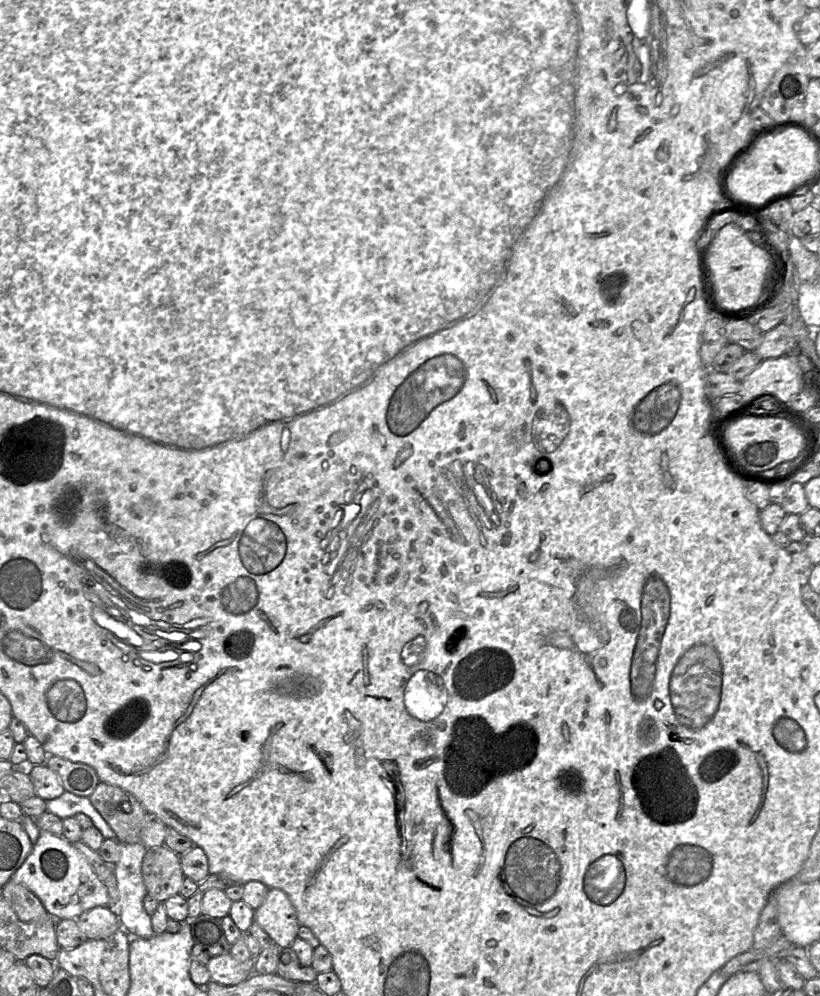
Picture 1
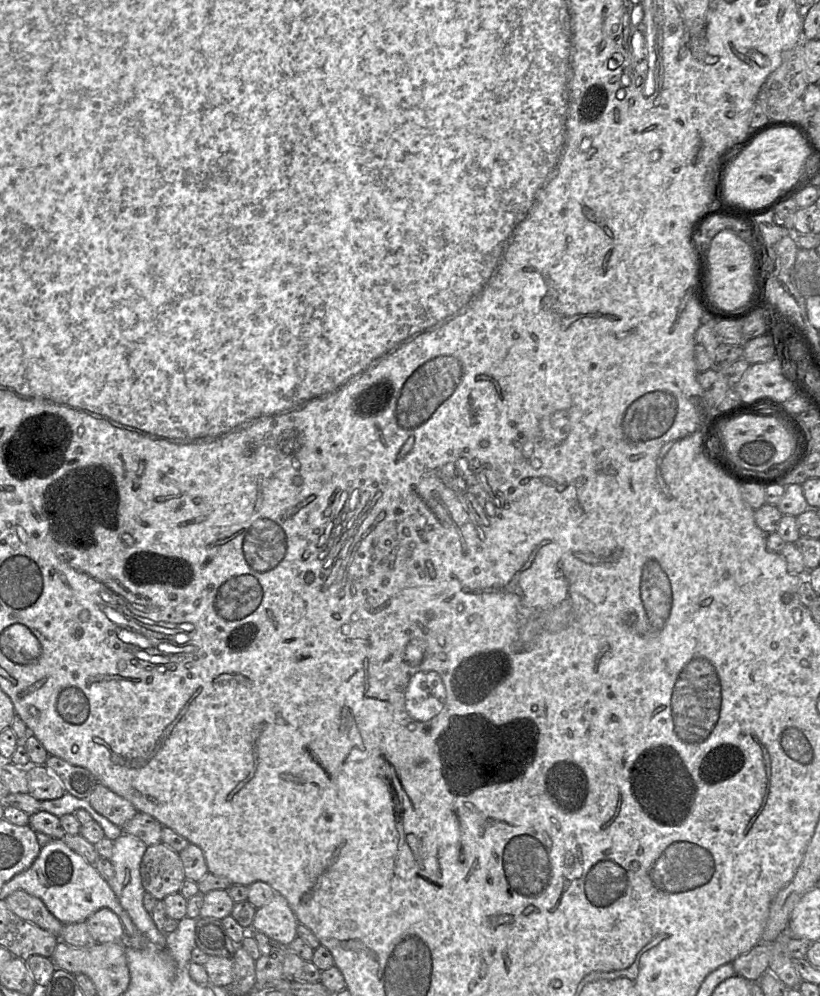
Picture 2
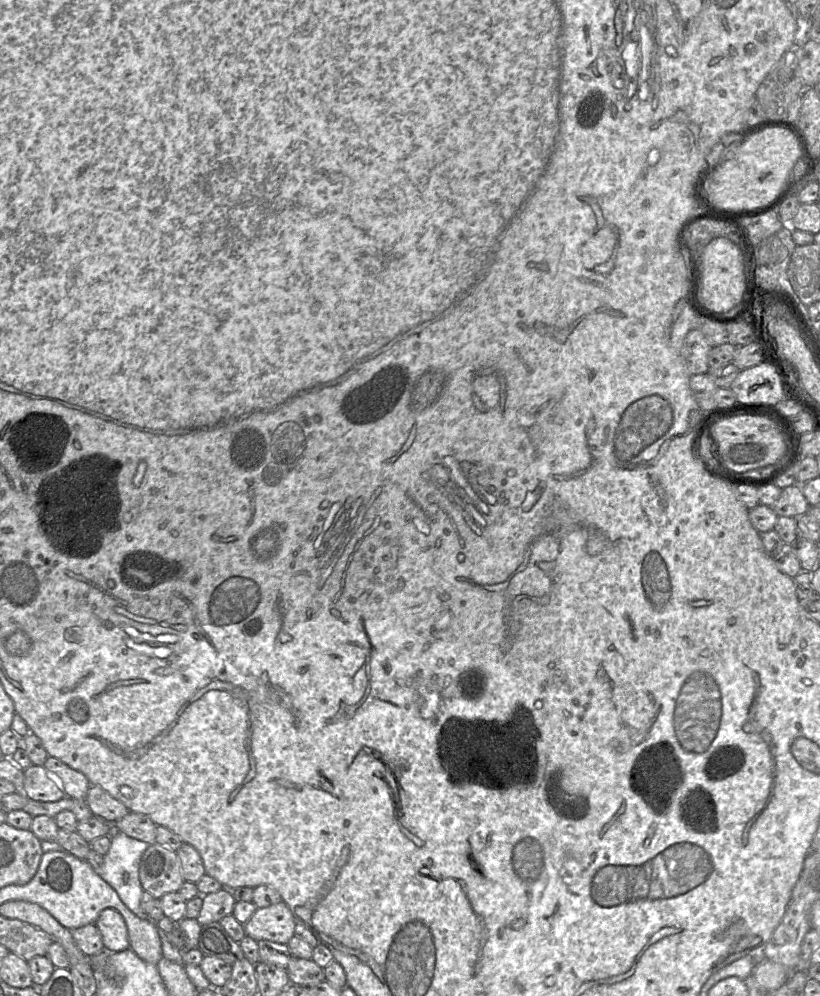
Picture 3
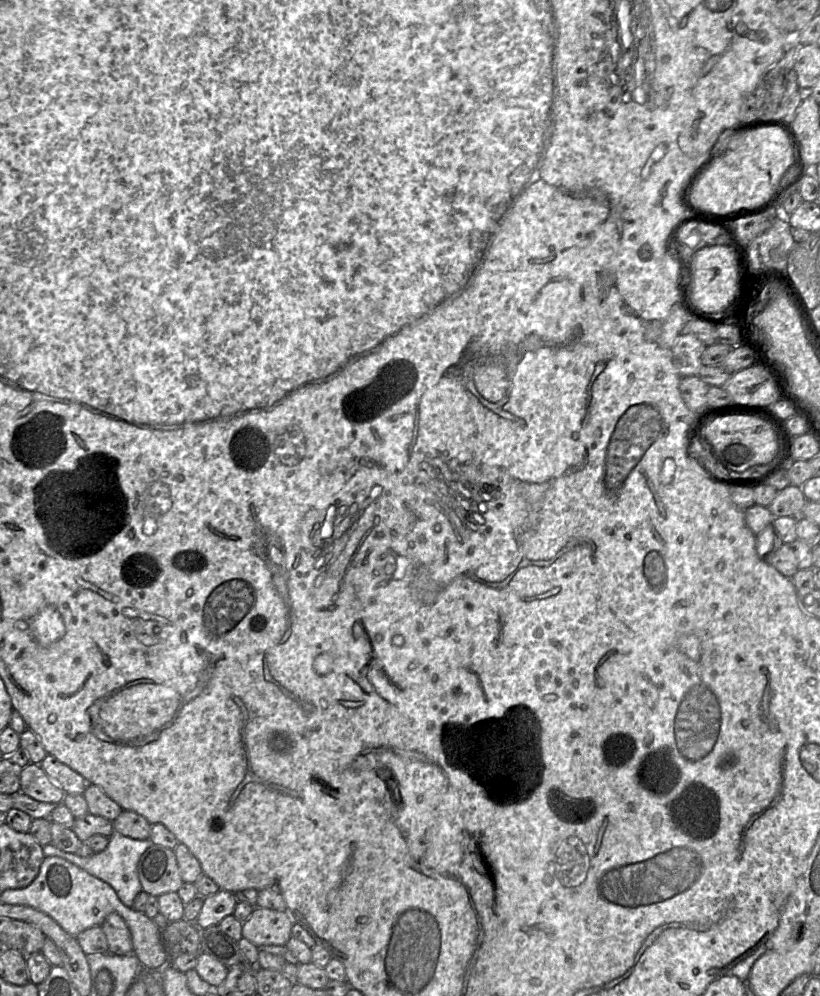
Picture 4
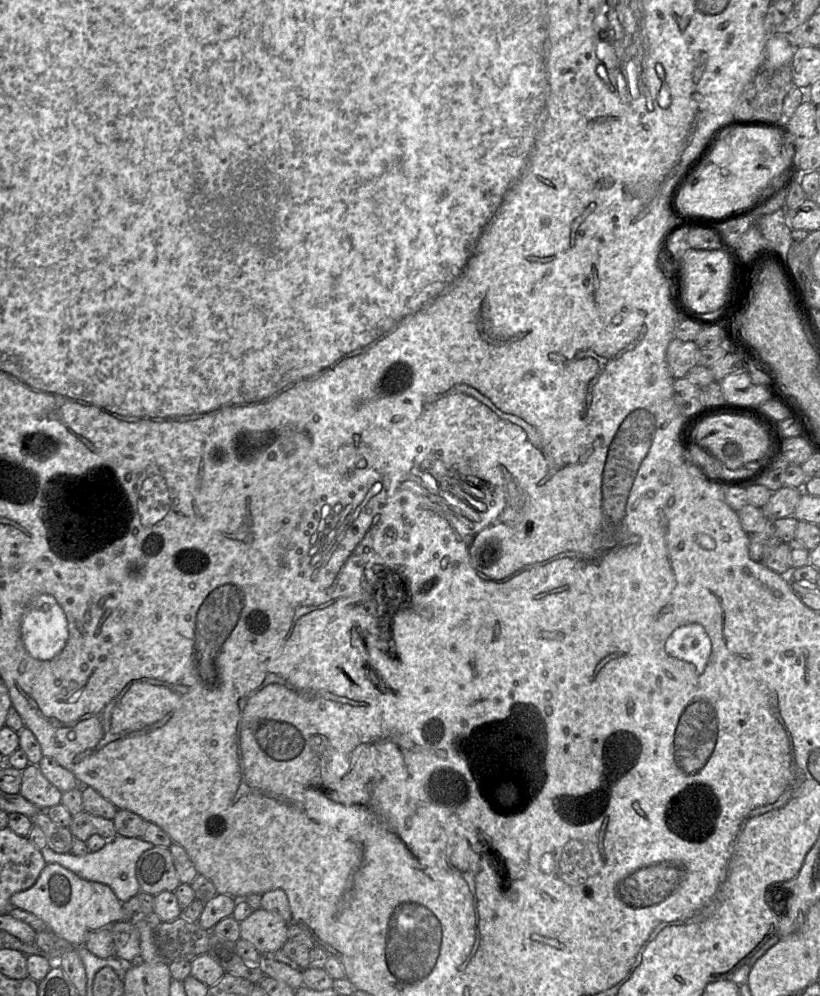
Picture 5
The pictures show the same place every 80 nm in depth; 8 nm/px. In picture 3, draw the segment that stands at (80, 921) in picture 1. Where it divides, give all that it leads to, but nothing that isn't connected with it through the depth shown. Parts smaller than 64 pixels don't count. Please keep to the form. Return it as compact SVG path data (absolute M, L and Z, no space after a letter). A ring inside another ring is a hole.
M116 909L102 910L95 925L101 933L106 951L119 952L130 948L126 923Z

